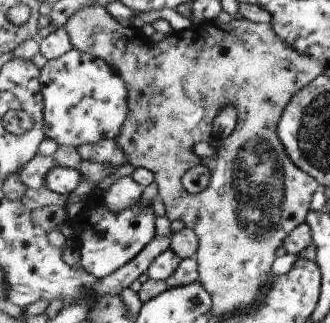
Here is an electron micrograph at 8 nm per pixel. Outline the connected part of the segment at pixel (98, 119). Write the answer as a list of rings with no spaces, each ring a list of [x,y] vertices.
[[[73,49],[62,58],[48,60],[41,69],[40,81],[45,97],[45,136],[59,147],[80,148],[120,136],[130,116],[130,90],[122,74],[106,60]]]

